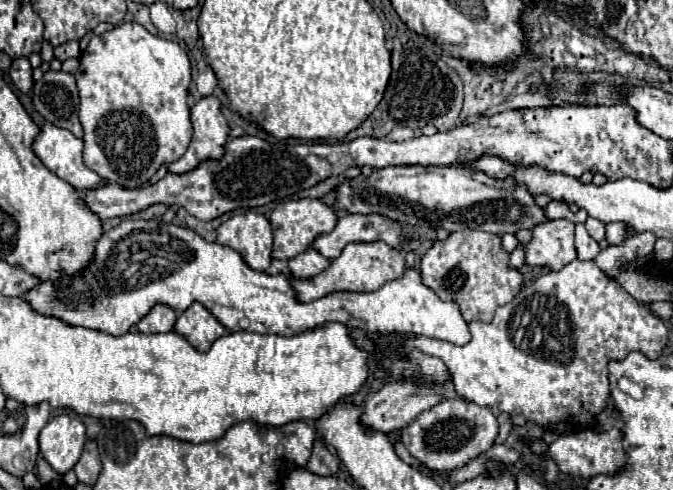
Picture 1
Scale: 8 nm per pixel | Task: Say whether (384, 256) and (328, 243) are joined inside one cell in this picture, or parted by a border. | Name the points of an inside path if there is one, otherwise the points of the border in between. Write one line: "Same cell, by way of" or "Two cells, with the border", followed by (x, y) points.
Two cells, with the border (330, 261), (338, 258), (347, 244), (355, 242), (376, 242), (377, 240), (382, 240), (389, 244), (390, 247), (400, 249)

